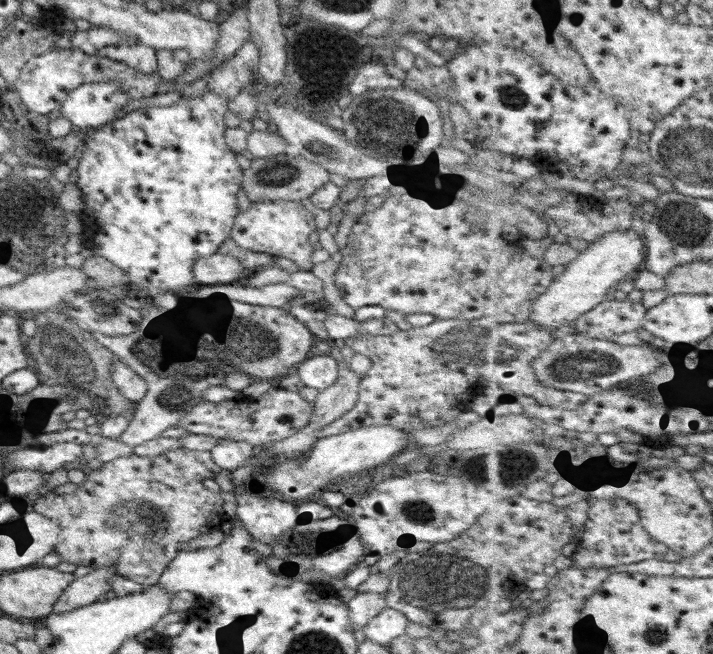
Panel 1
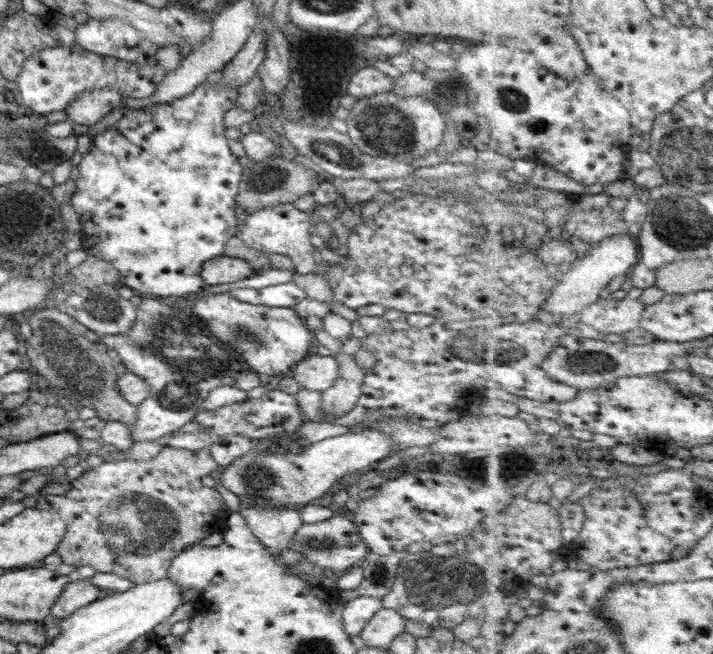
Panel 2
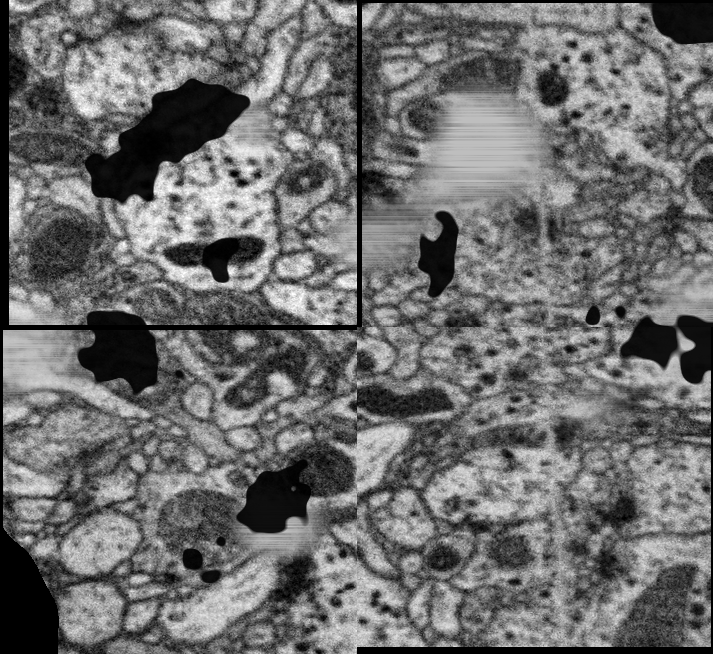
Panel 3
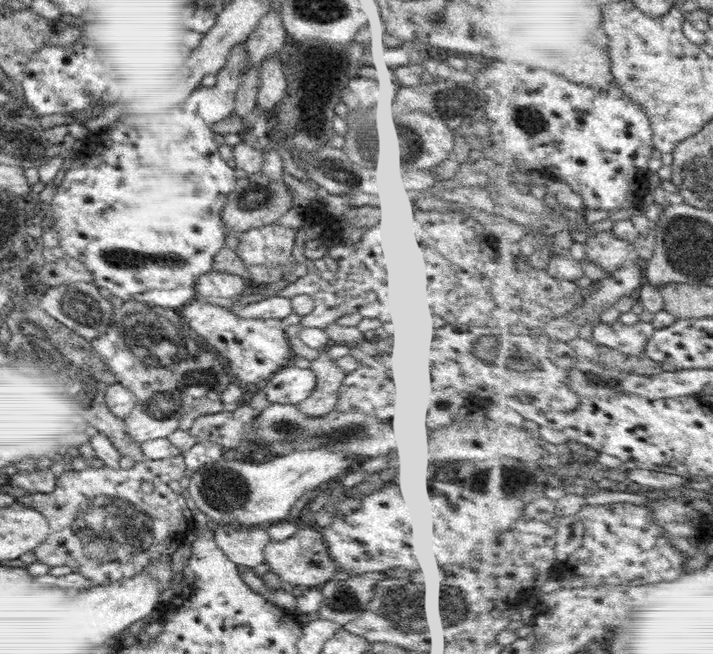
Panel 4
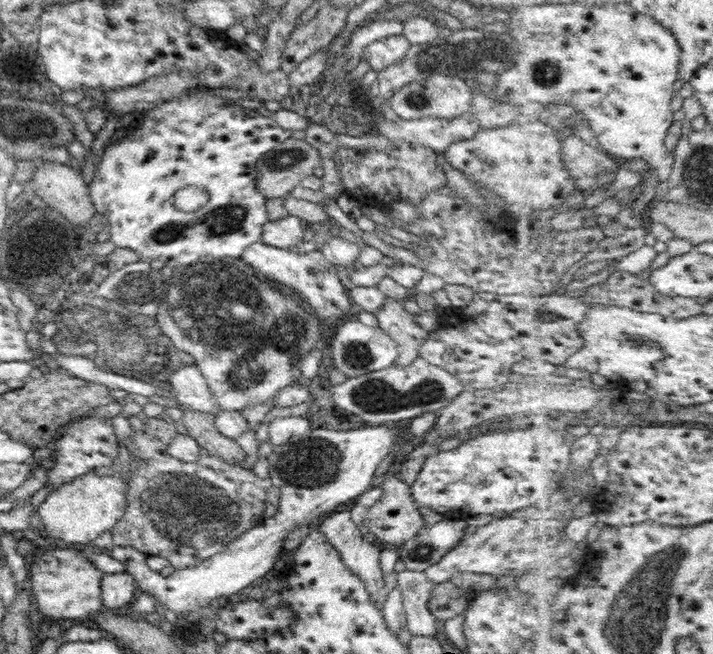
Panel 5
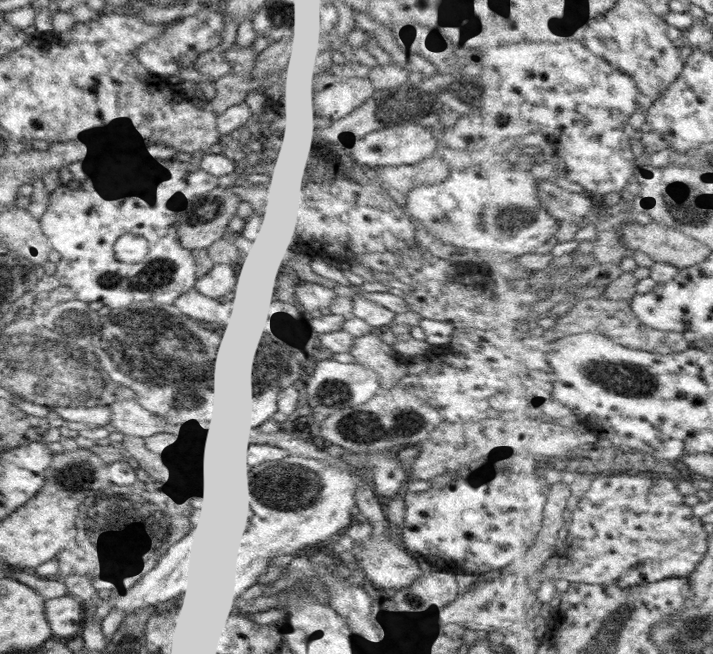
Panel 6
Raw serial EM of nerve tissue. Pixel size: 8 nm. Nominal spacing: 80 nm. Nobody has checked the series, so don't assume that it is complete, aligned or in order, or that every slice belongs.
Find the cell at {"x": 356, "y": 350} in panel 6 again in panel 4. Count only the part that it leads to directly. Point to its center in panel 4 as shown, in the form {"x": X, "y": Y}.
{"x": 329, "y": 378}

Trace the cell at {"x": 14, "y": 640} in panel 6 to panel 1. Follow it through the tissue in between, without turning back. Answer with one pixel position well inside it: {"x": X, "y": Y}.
{"x": 29, "y": 594}

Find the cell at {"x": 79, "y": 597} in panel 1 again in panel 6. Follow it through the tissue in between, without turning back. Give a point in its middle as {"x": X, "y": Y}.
{"x": 64, "y": 617}

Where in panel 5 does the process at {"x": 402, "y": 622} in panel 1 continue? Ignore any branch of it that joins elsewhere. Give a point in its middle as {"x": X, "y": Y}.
{"x": 416, "y": 592}

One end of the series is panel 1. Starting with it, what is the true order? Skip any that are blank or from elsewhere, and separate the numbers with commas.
1, 2, 4, 3, 5, 6

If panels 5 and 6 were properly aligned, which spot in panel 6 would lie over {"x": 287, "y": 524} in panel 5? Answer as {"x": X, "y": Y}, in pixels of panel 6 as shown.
{"x": 261, "y": 545}

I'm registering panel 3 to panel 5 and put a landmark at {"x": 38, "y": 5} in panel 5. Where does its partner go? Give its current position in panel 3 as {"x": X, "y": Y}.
{"x": 62, "y": 39}

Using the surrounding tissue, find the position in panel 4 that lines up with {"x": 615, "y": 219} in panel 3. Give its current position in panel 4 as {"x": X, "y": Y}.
{"x": 578, "y": 263}

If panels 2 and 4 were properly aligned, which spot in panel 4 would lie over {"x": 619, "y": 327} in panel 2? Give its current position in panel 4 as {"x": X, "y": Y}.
{"x": 631, "y": 352}

